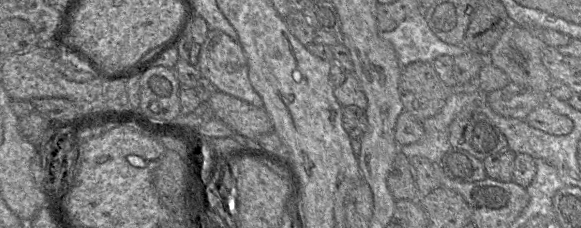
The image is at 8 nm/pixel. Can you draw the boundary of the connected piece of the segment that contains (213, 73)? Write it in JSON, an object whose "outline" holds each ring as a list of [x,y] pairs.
{"outline":[[[211,29],[200,48],[197,68],[201,76],[207,78],[218,91],[229,94],[256,107],[264,108],[263,101],[254,90],[248,77],[248,63],[245,53],[239,44],[224,32]]]}

